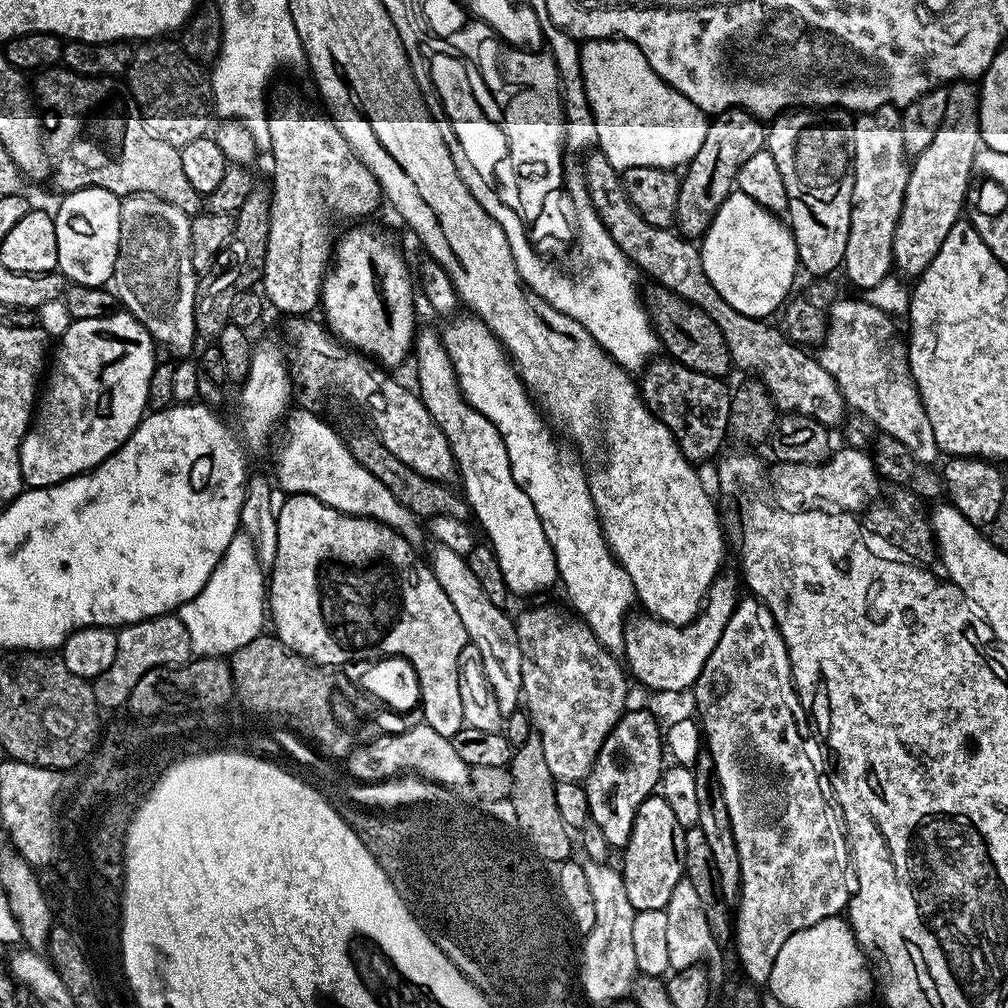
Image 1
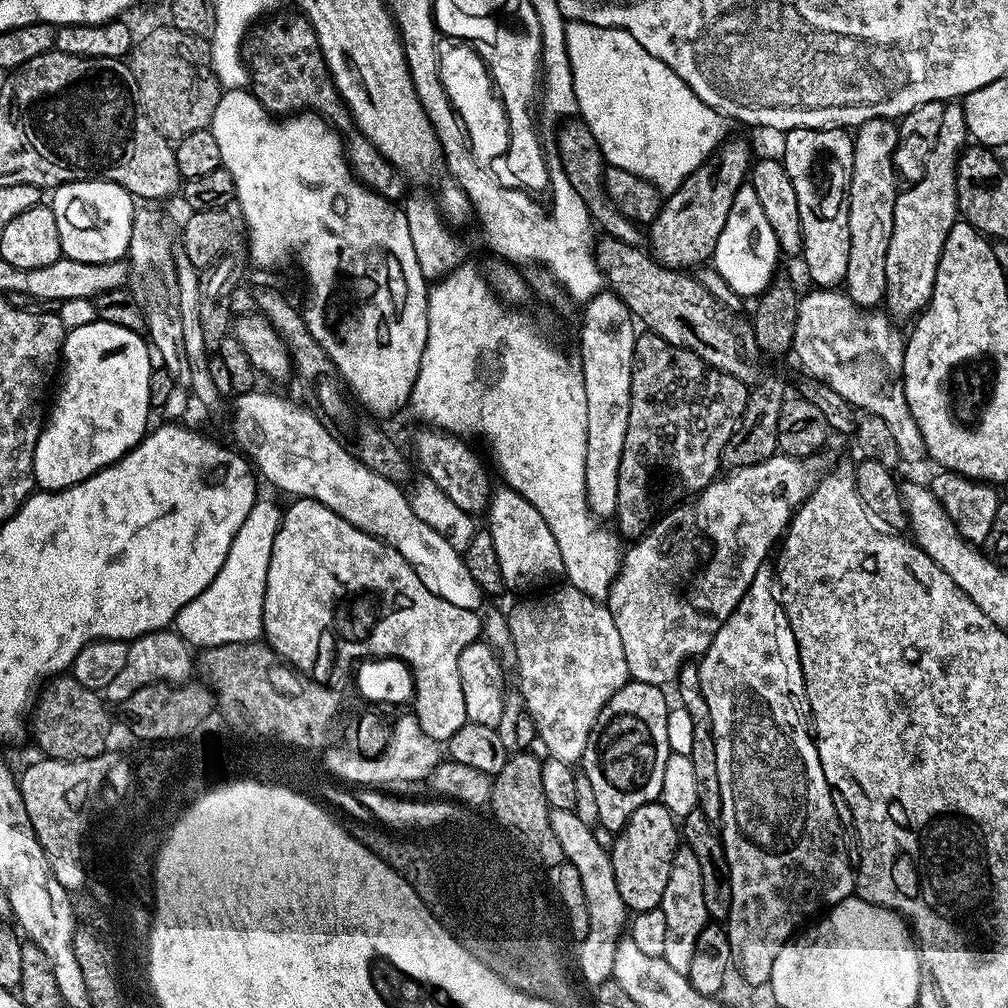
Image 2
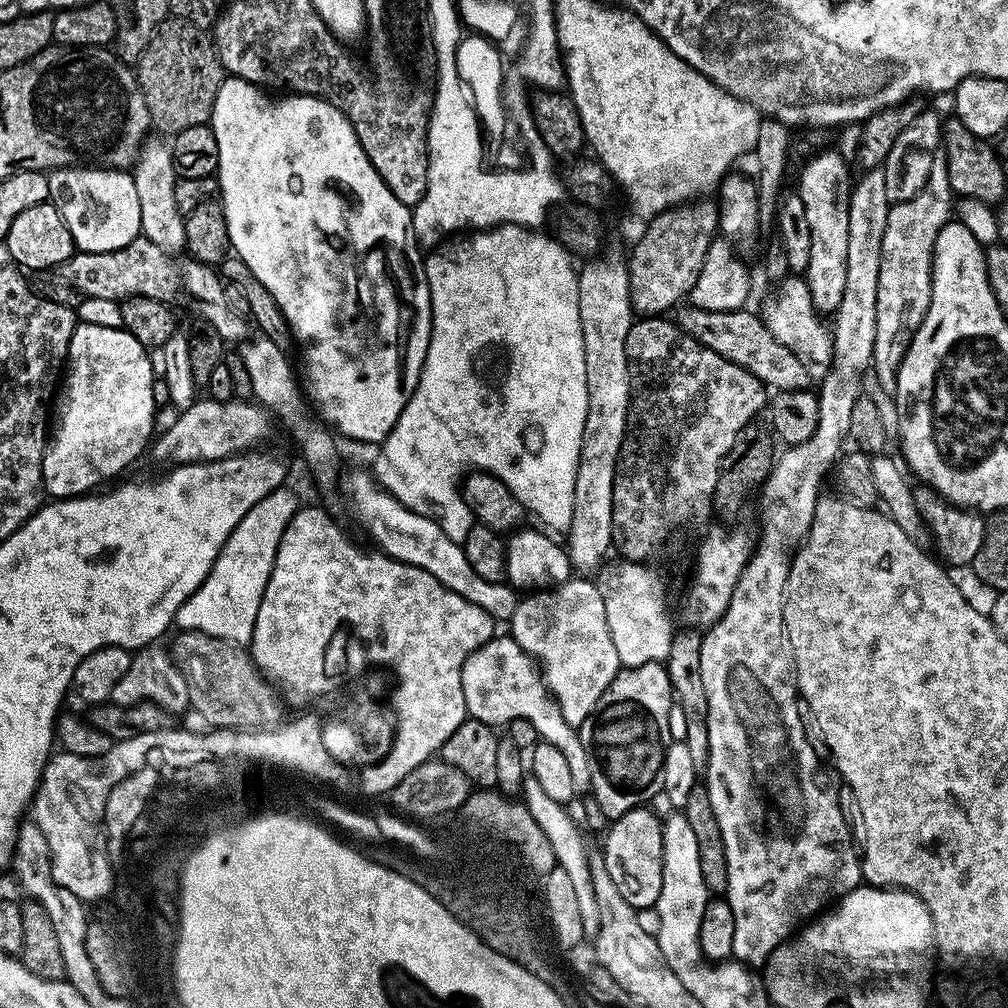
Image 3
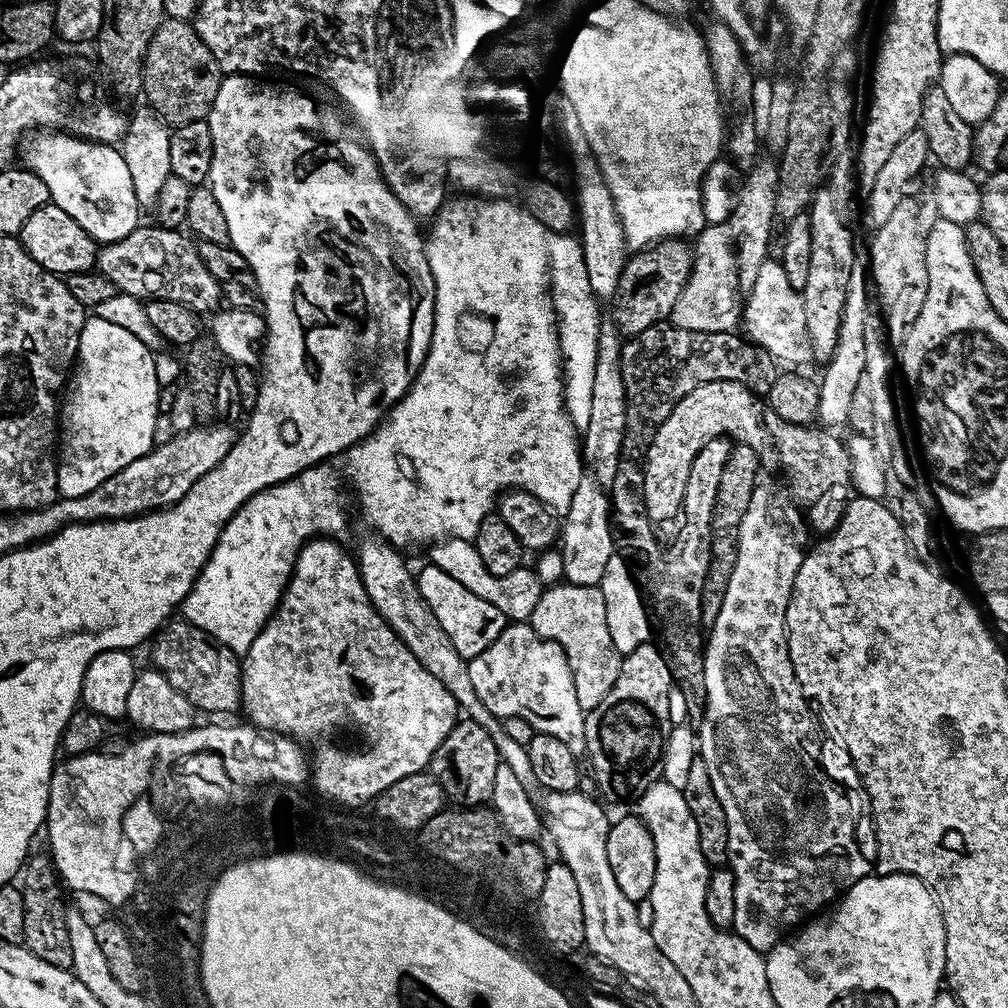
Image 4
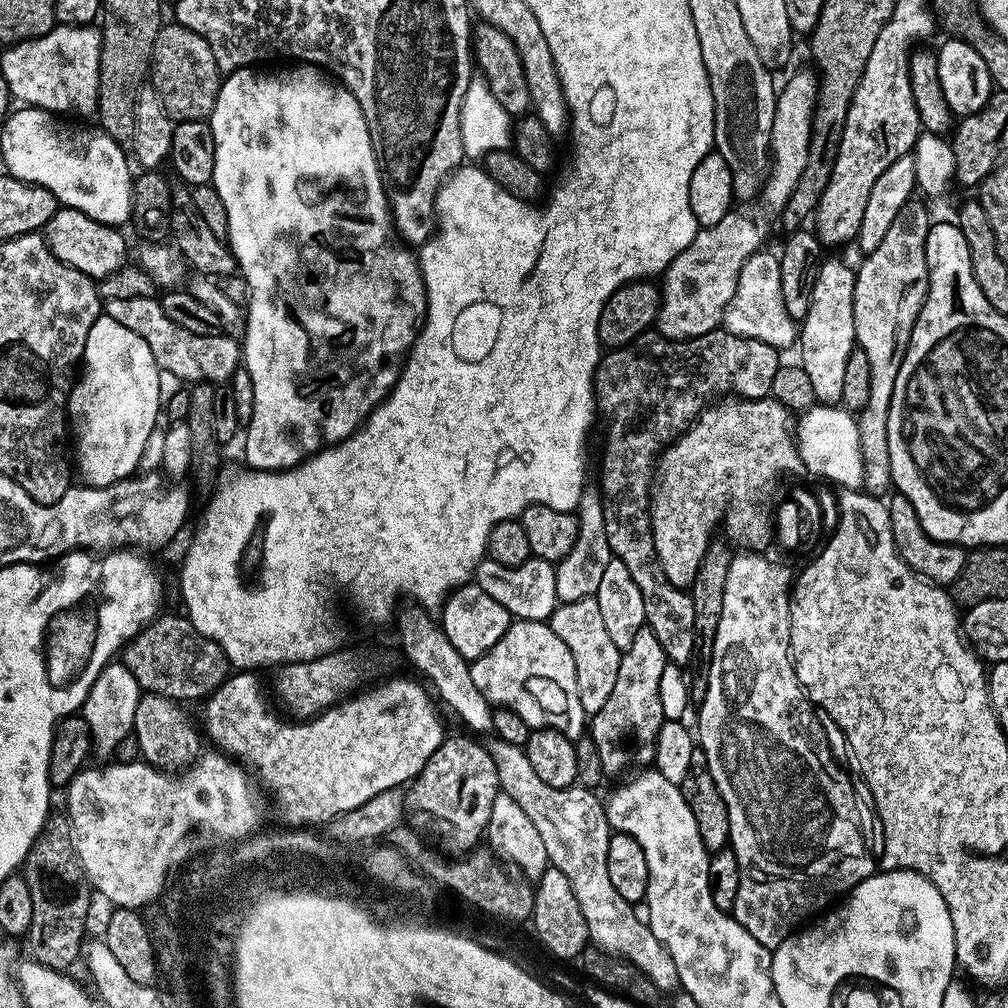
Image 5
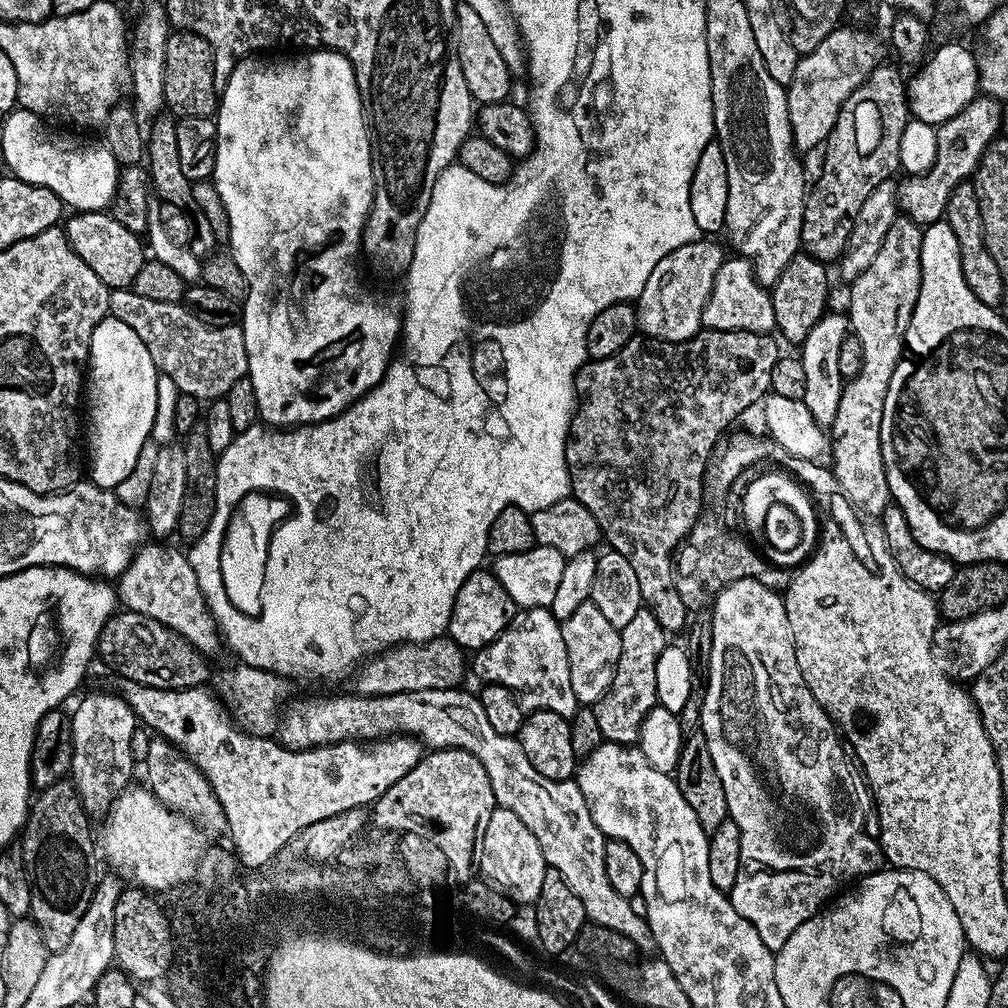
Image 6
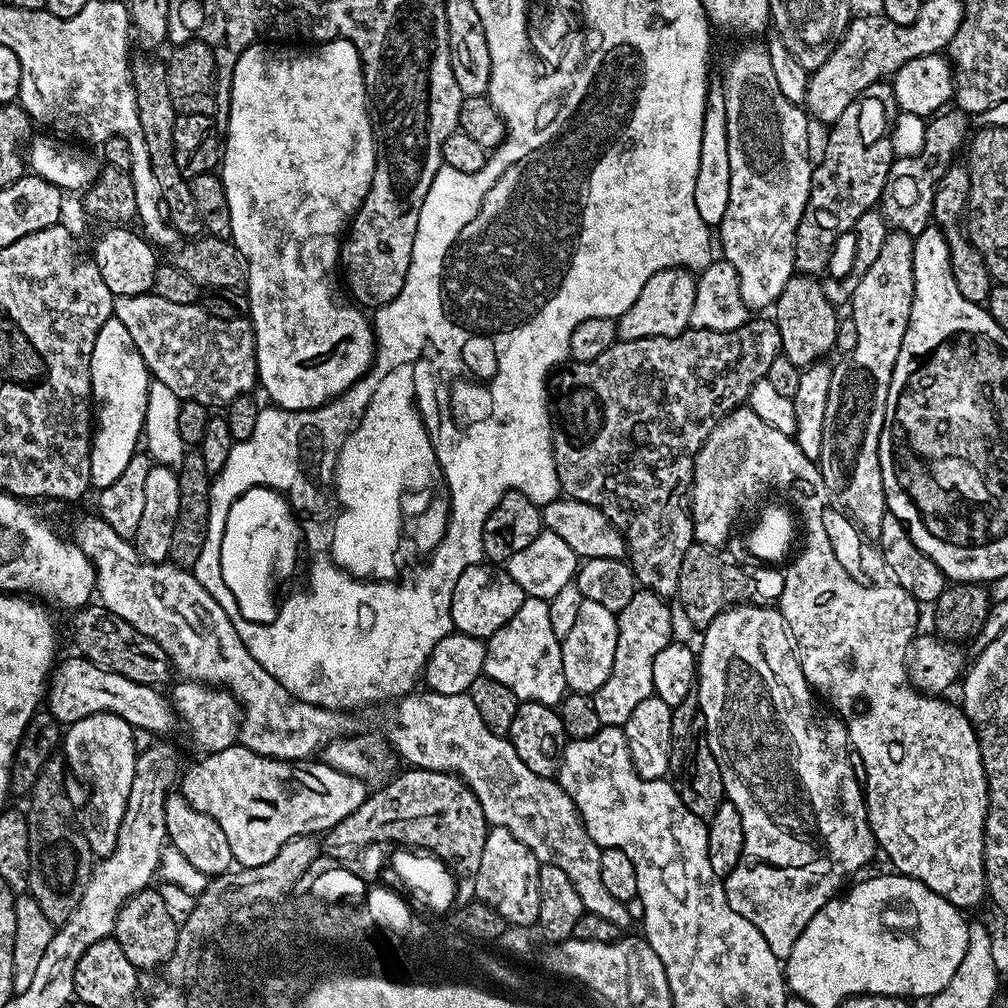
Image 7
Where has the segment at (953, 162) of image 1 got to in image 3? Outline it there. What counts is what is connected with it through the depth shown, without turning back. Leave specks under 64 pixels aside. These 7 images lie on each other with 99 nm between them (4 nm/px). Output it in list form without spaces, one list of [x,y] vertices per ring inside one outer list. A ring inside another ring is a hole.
[[[937,154],[930,166],[928,181],[914,198],[893,203],[886,218],[886,234],[882,234],[882,262],[878,266],[878,306],[876,307],[876,337],[872,351],[871,371],[876,371],[876,380],[888,390],[895,389],[896,375],[902,358],[908,349],[909,330],[914,330],[922,322],[932,297],[932,251],[938,238],[938,230],[947,224],[954,212],[954,193],[950,178],[946,174],[946,158]]]

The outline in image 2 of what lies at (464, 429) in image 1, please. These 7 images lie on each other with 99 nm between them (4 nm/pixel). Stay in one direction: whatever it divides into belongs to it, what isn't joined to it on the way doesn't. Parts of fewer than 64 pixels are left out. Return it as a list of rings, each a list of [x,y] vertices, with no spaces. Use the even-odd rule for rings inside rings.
[[[507,486],[497,487],[488,504],[486,519],[488,519],[486,531],[490,534],[490,538],[494,538],[494,550],[498,550],[498,566],[502,566],[505,589],[513,588],[514,591],[520,592],[516,594],[528,594],[533,590],[548,590],[559,581],[556,579],[564,576],[562,550],[558,550],[558,542],[554,542],[554,534],[550,534],[550,526],[546,526],[546,518],[542,518],[539,510],[529,500],[522,498],[522,494],[518,494]]]

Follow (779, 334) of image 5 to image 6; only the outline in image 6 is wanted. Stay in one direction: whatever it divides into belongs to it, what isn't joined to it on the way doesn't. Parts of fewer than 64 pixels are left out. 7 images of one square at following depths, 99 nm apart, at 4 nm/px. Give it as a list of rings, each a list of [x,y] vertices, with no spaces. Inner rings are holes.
[[[745,258],[735,259],[725,259],[714,278],[712,293],[704,307],[703,327],[717,332],[771,333],[776,328],[772,293],[760,284],[751,261]]]

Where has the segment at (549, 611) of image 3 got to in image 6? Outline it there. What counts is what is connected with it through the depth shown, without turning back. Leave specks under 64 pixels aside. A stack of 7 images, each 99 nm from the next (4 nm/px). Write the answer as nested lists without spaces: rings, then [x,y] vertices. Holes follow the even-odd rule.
[[[591,602],[578,606],[570,618],[562,621],[562,627],[574,694],[581,705],[595,706],[612,685],[620,657],[620,633],[617,628],[610,626],[610,622],[606,622],[606,614],[602,614],[602,610],[598,610],[598,606]]]

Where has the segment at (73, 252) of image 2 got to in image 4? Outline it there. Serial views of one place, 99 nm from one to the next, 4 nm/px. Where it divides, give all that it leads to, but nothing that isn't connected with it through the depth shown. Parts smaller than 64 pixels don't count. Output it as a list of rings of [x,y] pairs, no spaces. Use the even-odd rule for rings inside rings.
[[[55,130],[37,131],[27,144],[22,152],[23,167],[38,174],[46,182],[46,190],[50,190],[51,203],[66,210],[101,245],[126,238],[141,223],[142,207],[136,201],[134,183],[119,147],[95,144]]]

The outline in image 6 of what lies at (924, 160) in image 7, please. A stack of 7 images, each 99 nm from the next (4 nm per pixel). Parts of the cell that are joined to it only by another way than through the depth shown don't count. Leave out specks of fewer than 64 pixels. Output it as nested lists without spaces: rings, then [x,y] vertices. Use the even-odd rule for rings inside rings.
[[[981,95],[971,100],[954,118],[936,128],[937,158],[933,166],[924,175],[913,175],[898,192],[898,204],[903,215],[908,216],[915,224],[927,226],[936,223],[945,215],[948,197],[961,182],[973,175],[989,144],[996,140],[1000,131],[1001,101],[990,96]]]

